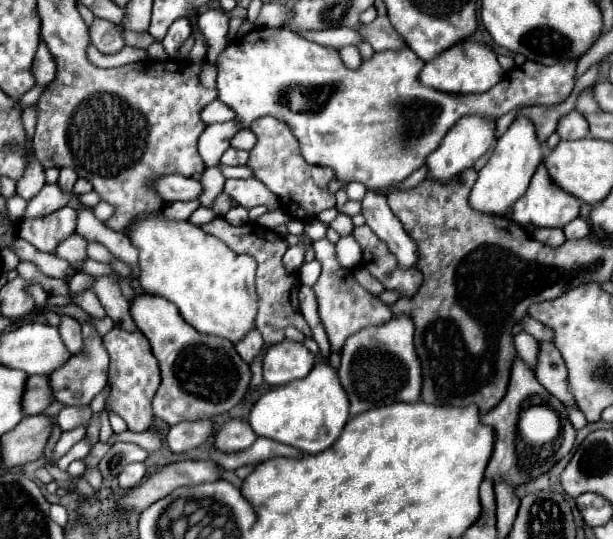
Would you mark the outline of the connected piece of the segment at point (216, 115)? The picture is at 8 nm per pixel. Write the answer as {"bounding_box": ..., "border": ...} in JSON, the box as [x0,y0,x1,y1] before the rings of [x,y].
{"bounding_box":[200,100,232,124],"border":[[[220,100],[210,102],[208,106],[204,106],[204,110],[200,112],[200,118],[204,124],[216,124],[216,122],[228,122],[232,120],[232,110],[226,108],[226,104],[220,104]]]}

